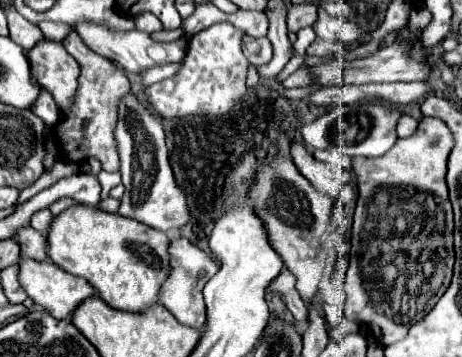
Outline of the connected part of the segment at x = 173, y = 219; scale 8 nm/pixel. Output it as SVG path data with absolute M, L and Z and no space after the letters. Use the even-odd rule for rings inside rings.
M126 94L118 102L118 124L114 136L118 144L120 174L124 174L126 188L118 212L126 218L134 218L162 232L182 228L188 222L192 222L192 210L186 202L186 192L176 184L168 160L162 120L156 114L152 114L134 94Z

